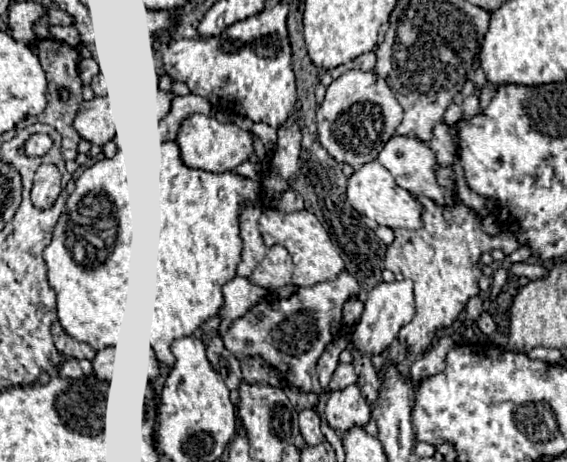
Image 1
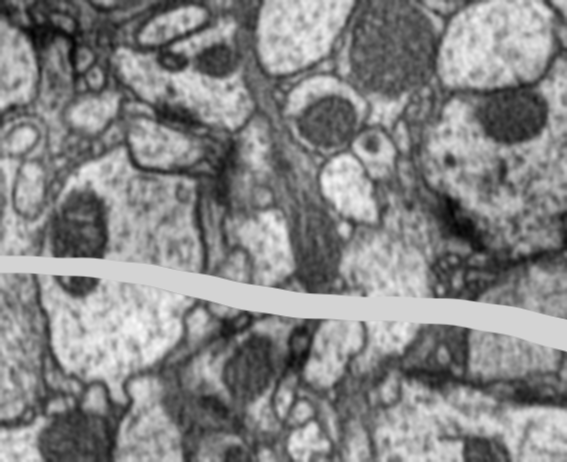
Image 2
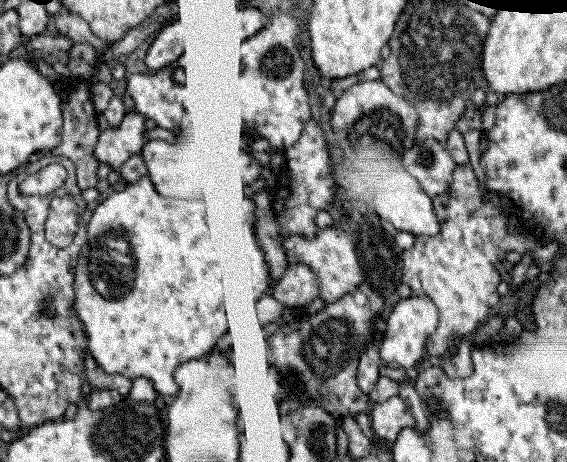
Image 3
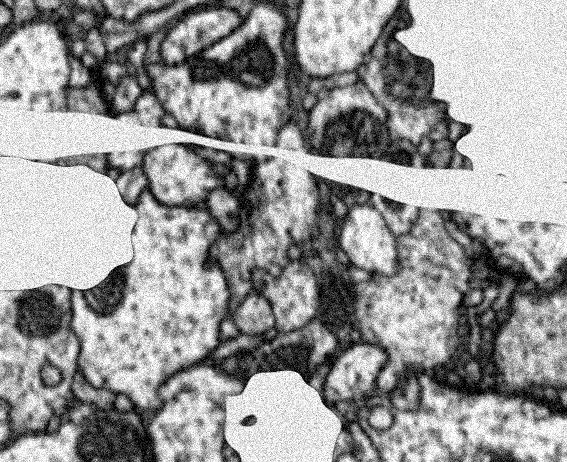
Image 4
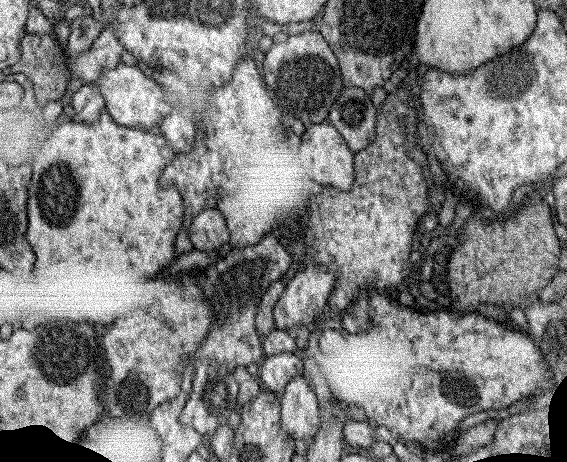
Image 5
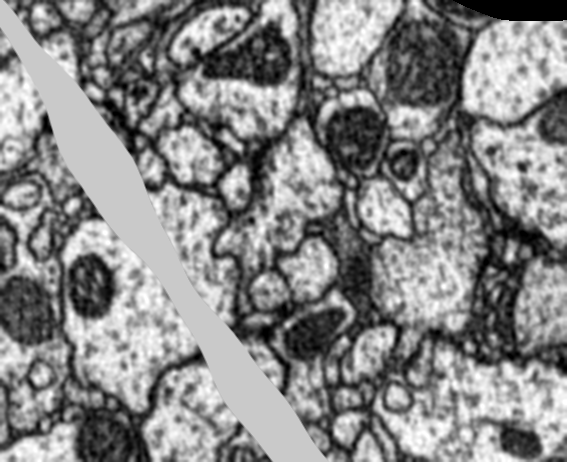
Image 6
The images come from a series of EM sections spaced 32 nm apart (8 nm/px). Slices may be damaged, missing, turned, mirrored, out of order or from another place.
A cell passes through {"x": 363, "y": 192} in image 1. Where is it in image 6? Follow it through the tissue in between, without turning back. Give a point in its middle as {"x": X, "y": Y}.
{"x": 382, "y": 210}

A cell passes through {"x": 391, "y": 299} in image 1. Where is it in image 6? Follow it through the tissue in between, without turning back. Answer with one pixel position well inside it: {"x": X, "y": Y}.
{"x": 372, "y": 348}

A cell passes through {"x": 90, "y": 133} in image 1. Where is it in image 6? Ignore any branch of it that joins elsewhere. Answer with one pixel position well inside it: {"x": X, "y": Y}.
{"x": 167, "y": 112}

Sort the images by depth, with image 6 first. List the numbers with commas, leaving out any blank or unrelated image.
6, 5, 4, 3, 2, 1

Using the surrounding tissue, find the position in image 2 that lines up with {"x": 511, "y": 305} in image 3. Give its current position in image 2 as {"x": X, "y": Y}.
{"x": 443, "y": 332}

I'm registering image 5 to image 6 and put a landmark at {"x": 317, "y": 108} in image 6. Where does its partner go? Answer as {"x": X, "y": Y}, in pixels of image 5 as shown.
{"x": 265, "y": 52}

